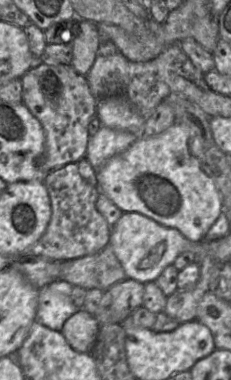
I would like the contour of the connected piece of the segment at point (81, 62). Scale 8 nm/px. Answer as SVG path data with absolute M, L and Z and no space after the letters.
M89 20L80 21L80 31L72 43L71 66L86 77L91 69L101 42L97 25Z

